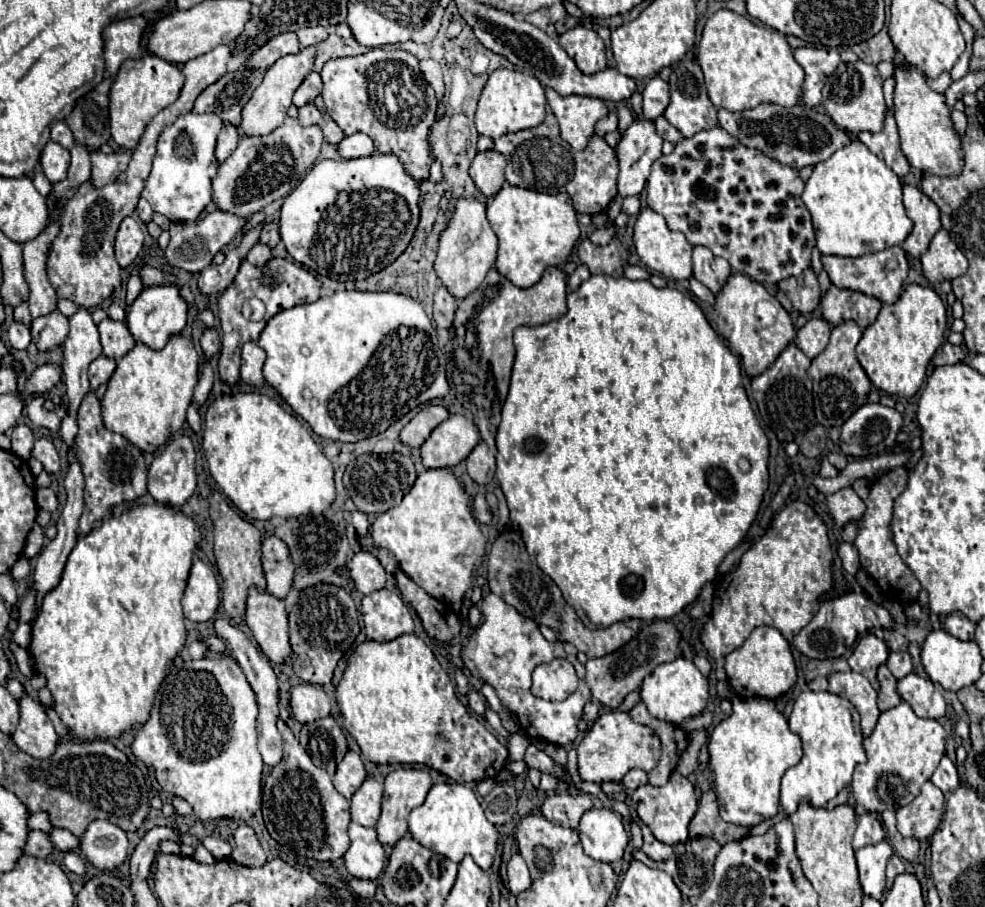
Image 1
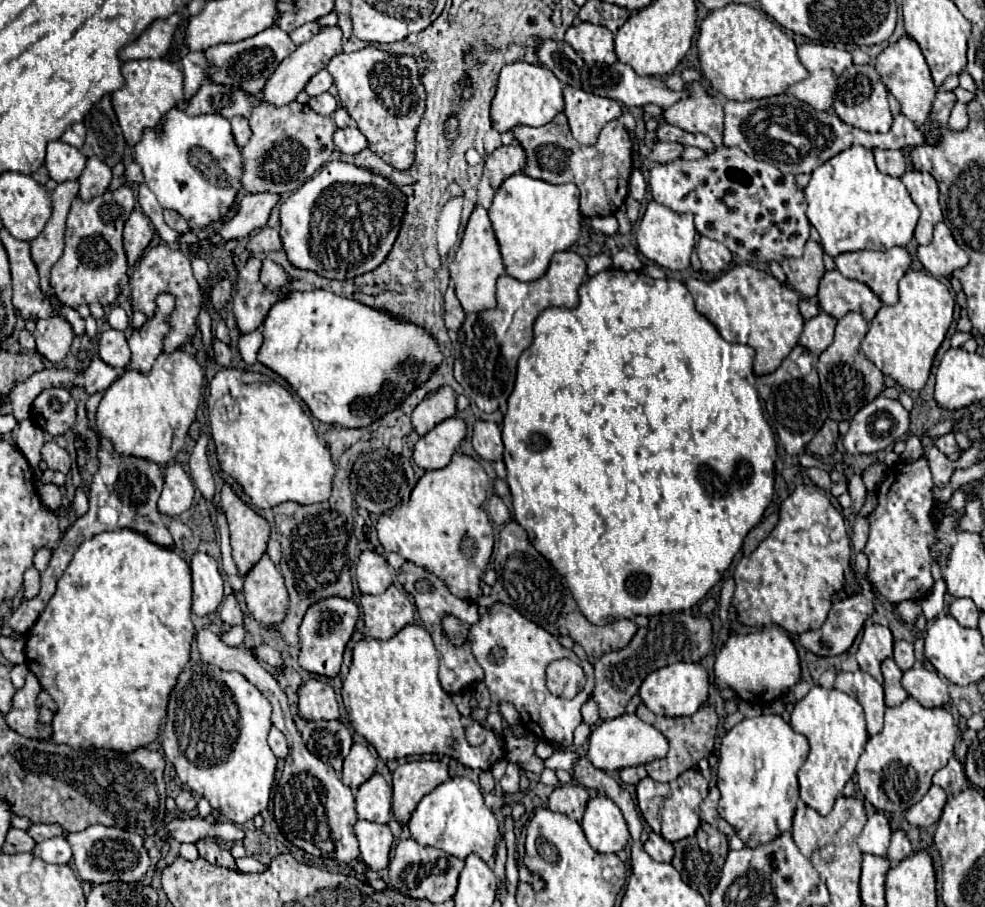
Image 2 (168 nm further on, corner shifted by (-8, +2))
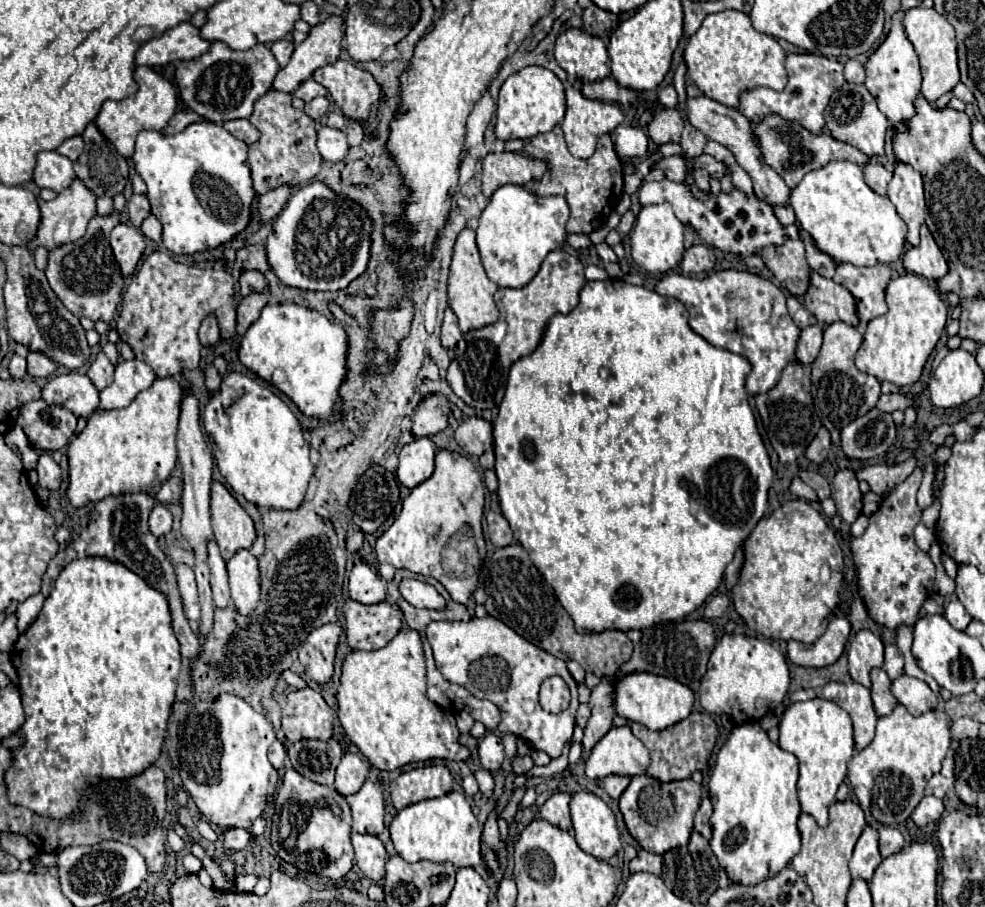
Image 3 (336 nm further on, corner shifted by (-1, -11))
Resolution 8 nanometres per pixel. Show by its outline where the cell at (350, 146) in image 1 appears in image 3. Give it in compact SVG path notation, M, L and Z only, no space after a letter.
M322 126L318 130L318 152L328 162L342 162L348 154L350 144L342 130L334 130L328 126Z

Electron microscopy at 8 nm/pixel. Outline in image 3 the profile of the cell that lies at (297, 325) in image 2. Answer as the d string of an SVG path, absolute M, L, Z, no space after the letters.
M286 302L266 304L260 318L246 330L240 340L240 362L284 392L298 410L320 422L340 422L342 412L334 410L340 398L340 386L346 380L348 336L342 324L330 322L318 310Z

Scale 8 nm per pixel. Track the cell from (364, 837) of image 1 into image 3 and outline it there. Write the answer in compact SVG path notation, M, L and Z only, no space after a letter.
M352 832L352 846L355 853L355 863L360 868L360 872L370 880L380 882L386 874L386 870L384 870L386 848L380 842L380 838L372 836L372 834Z

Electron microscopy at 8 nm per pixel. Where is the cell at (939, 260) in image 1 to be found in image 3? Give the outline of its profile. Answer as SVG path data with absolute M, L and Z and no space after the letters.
M922 226L920 230L920 246L910 248L902 256L902 262L908 272L924 276L930 282L940 280L948 274L948 264L926 226Z

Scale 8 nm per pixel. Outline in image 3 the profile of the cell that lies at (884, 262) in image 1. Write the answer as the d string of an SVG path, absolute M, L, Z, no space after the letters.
M838 264L834 282L842 284L856 298L856 308L860 316L860 326L864 328L872 318L884 316L888 312L884 294L892 280L892 268L888 264L876 264L870 268L860 268L854 264Z

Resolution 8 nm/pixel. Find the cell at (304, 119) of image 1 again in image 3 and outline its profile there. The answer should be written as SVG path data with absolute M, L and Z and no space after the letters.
M314 98L312 102L308 102L306 106L304 106L304 112L310 116L310 118L314 118L314 120L318 120L318 118L322 118L322 116L326 116L328 114L328 100L326 98Z

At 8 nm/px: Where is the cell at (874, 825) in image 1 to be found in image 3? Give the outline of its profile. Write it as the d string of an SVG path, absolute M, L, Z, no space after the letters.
M866 826L854 846L854 856L850 860L852 878L864 878L870 882L880 862L882 862L882 856L878 852L878 832Z

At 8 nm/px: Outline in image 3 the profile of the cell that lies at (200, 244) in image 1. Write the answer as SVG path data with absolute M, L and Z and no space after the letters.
M280 186L276 190L270 190L268 194L262 194L258 198L258 220L260 220L260 224L274 220L280 214L286 200L290 198L290 194L292 194L290 186Z

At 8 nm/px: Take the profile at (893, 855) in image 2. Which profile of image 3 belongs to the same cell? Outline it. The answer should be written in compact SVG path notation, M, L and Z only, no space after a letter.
M880 826L880 854L882 858L888 858L892 854L898 854L904 848L904 836L890 826Z

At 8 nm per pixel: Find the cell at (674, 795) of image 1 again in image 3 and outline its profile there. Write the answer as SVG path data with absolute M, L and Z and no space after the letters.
M646 774L634 776L630 786L620 796L620 812L626 820L628 832L638 840L638 844L654 854L664 854L672 848L686 846L692 834L692 818L700 806L700 784L692 778L678 782L656 782Z

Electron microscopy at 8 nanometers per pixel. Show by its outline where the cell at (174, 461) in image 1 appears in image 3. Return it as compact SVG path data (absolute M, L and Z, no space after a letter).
M156 504L154 510L150 512L150 532L154 536L166 536L172 530L172 514L168 510L168 506L164 504Z

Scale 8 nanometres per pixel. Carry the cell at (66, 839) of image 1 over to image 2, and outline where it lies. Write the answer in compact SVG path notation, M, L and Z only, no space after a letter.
M31 825L29 829L27 829L27 833L39 843L39 841L45 841L45 839L49 839L49 837L55 837L55 835L63 835L63 837L67 837L67 833L63 831L63 827L59 827L59 825Z

